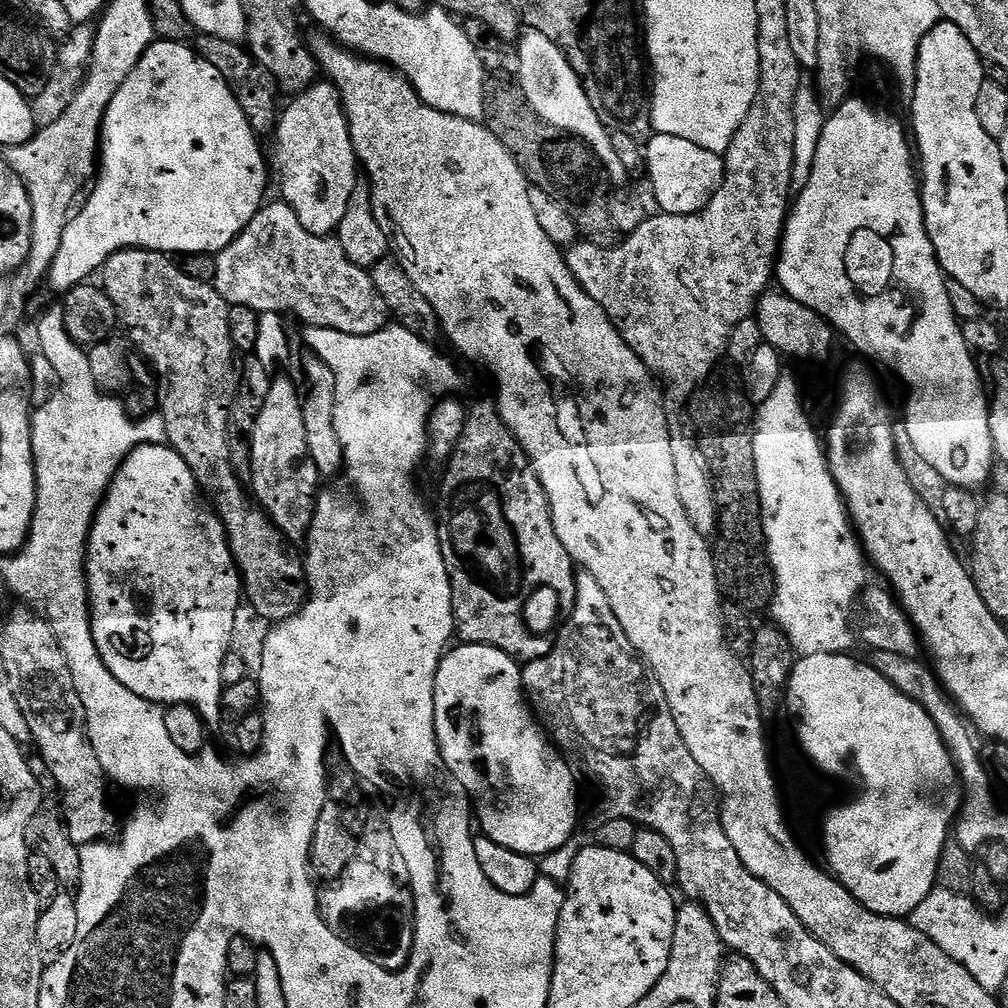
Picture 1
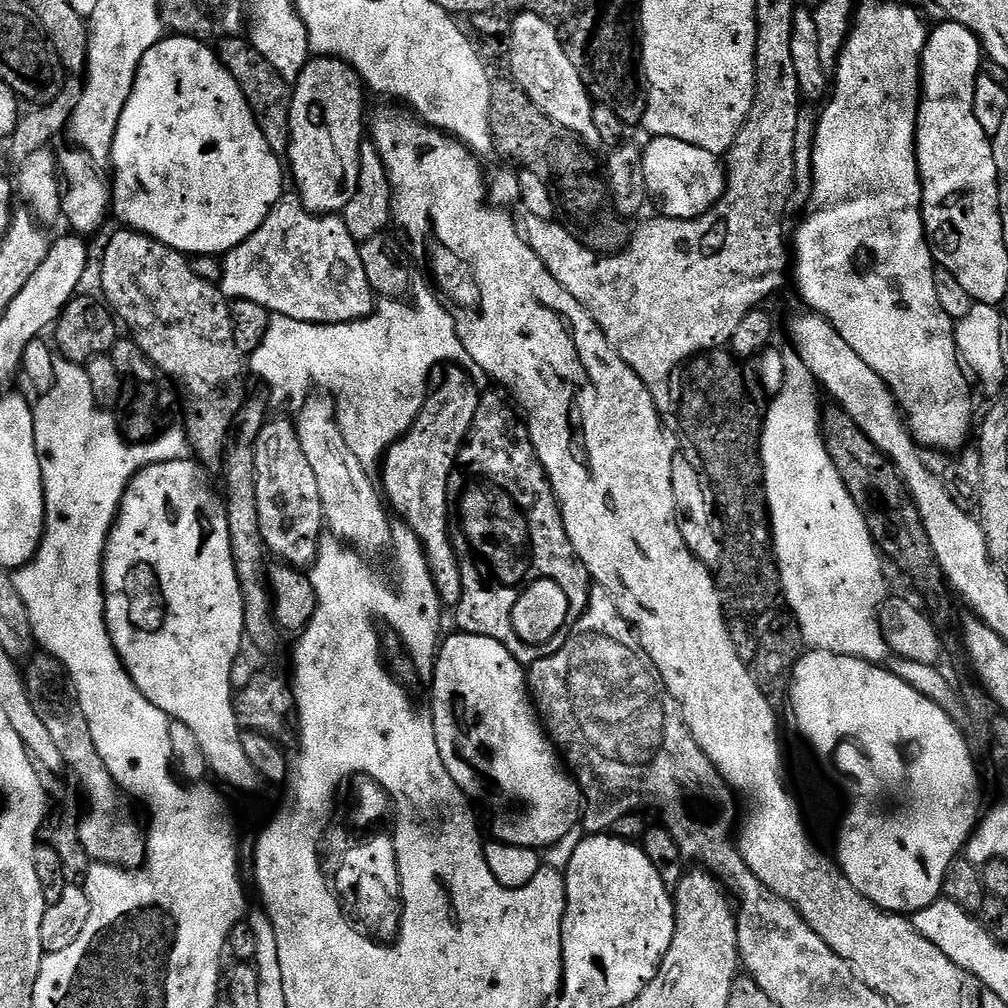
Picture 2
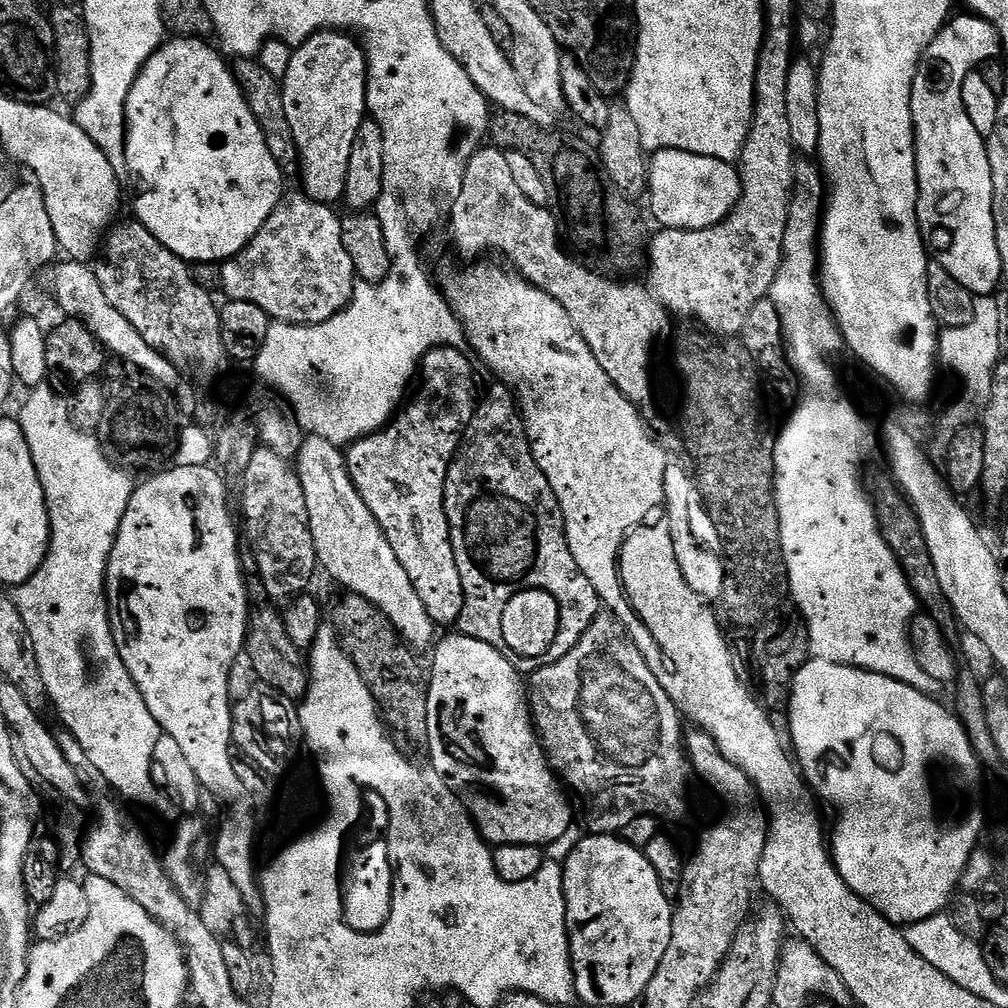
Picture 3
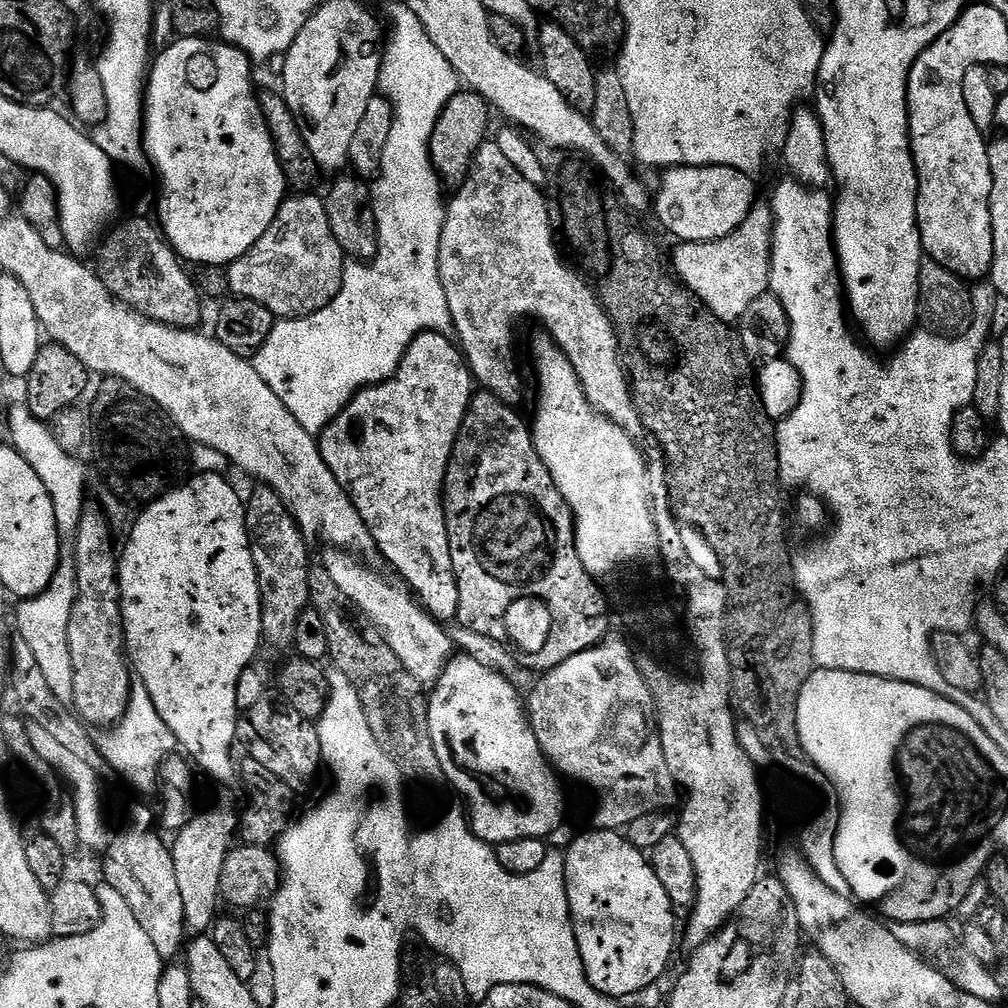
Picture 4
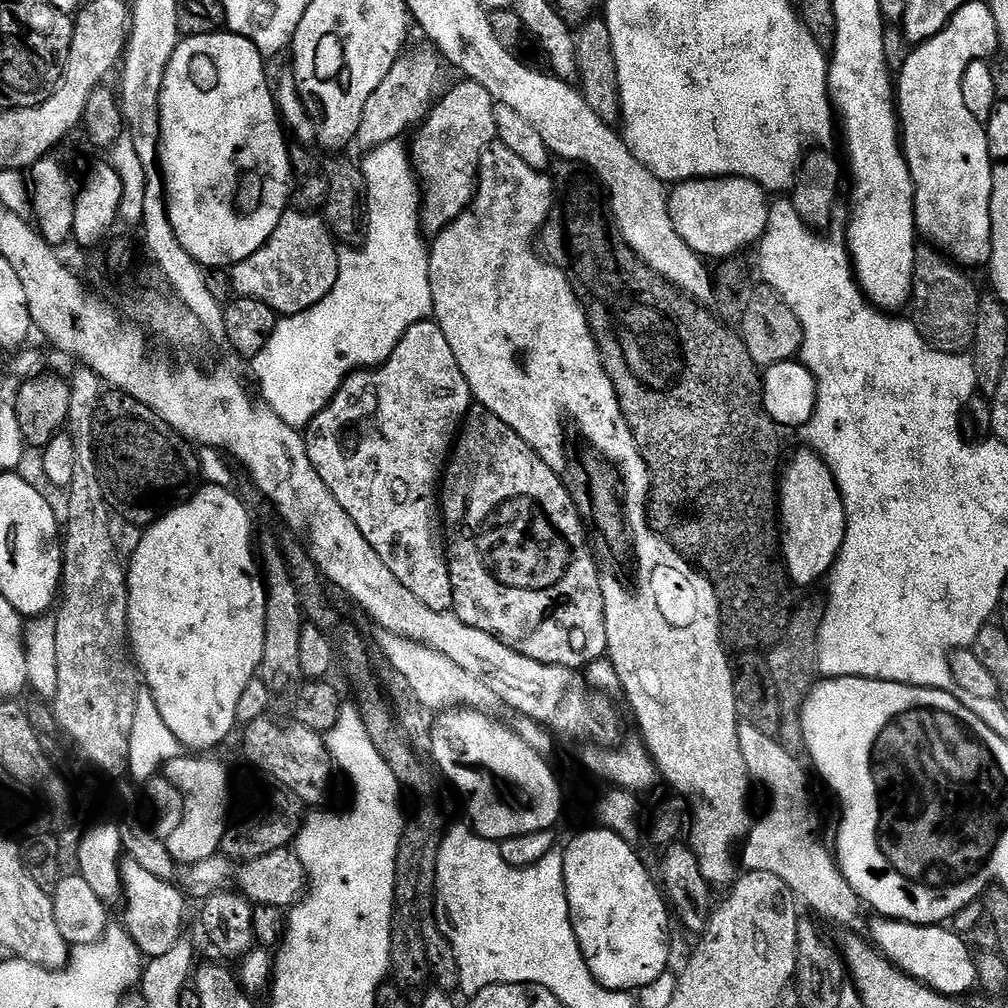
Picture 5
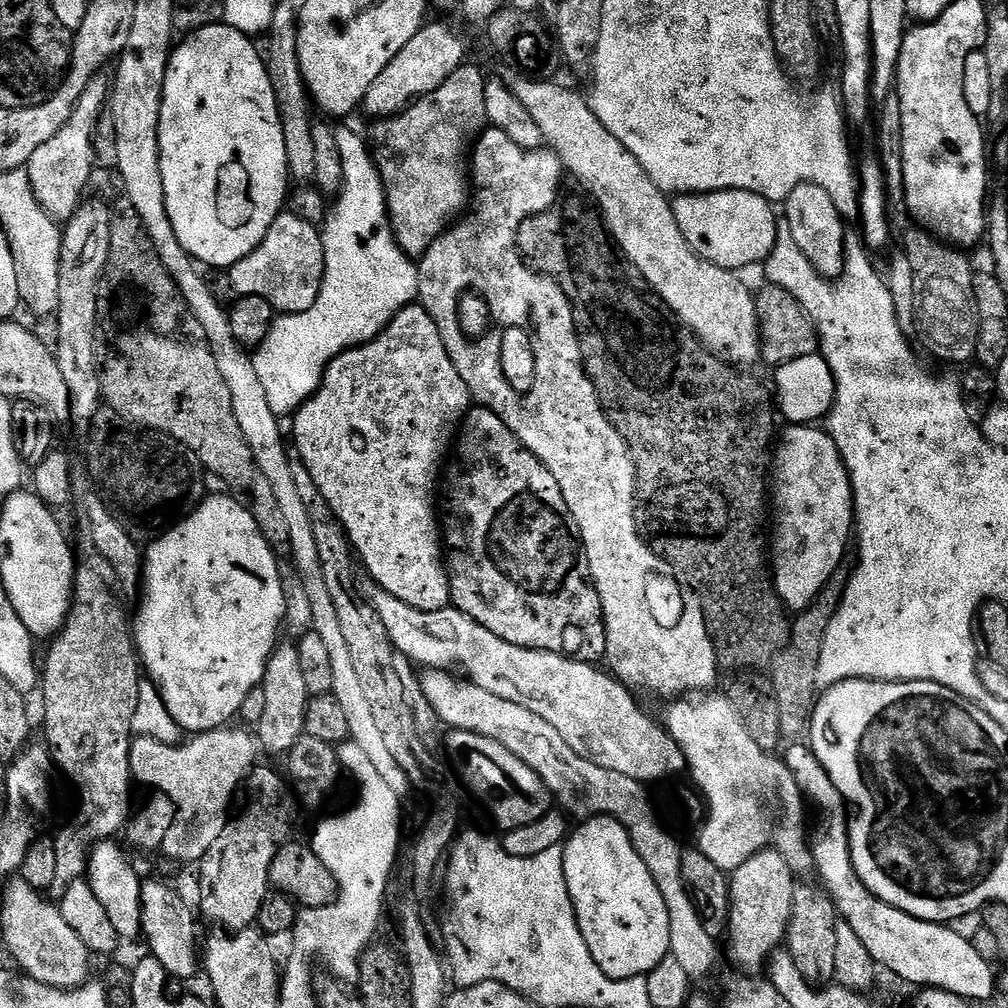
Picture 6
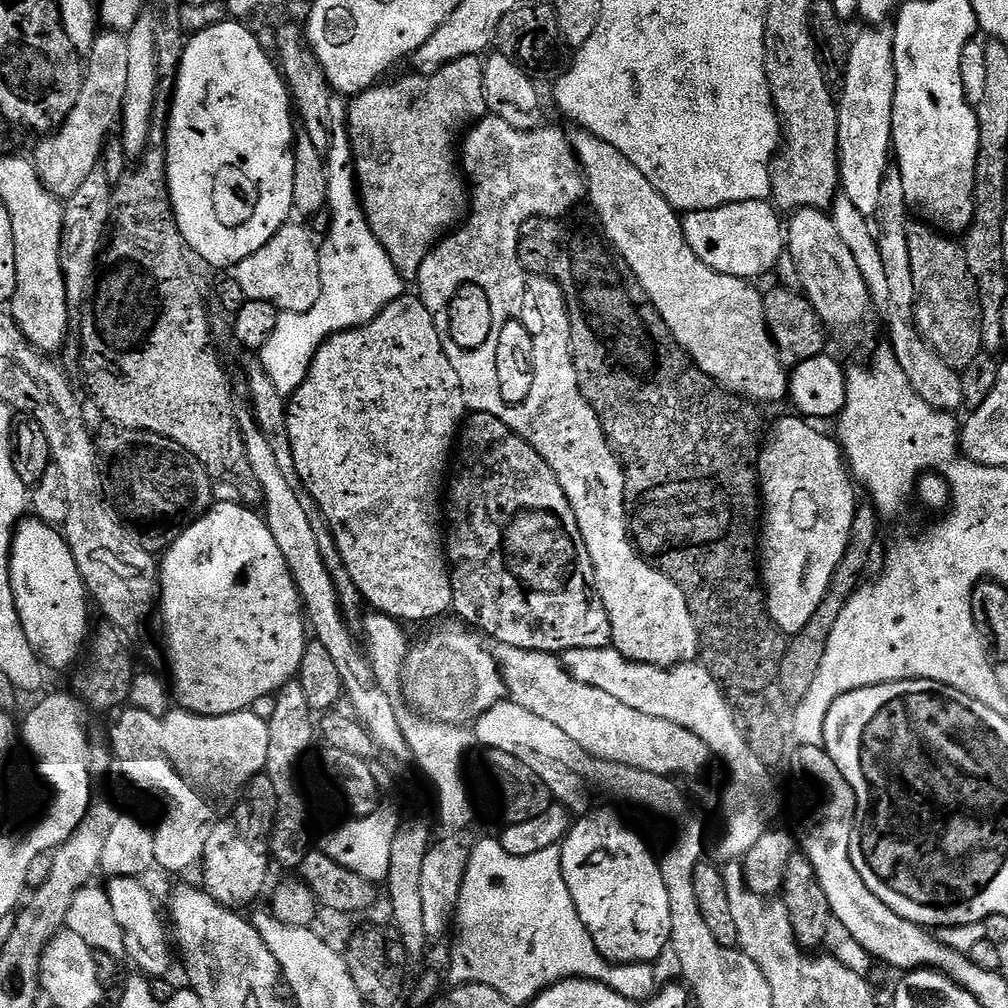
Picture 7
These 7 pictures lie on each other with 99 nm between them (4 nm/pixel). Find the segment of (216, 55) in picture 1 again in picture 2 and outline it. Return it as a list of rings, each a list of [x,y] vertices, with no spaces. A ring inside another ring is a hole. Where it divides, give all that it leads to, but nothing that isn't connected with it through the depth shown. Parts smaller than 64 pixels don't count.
[[[228,34],[218,47],[220,60],[226,66],[230,78],[238,82],[238,90],[246,98],[254,118],[258,122],[258,130],[262,130],[262,138],[270,145],[274,154],[284,158],[290,146],[290,106],[292,105],[292,88],[283,80],[282,75],[274,70],[265,58],[255,49],[251,41],[240,34]]]

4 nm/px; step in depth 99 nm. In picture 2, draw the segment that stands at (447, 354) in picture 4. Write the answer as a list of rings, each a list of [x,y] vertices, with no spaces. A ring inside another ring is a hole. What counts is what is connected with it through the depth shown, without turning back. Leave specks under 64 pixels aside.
[[[452,366],[445,372],[448,373],[441,378],[440,385],[429,391],[418,419],[384,453],[382,492],[391,511],[400,515],[399,519],[424,545],[424,554],[440,592],[441,605],[455,606],[462,598],[462,576],[452,549],[452,539],[448,537],[448,479],[474,422],[482,392],[472,385],[475,384],[473,377],[460,367]]]

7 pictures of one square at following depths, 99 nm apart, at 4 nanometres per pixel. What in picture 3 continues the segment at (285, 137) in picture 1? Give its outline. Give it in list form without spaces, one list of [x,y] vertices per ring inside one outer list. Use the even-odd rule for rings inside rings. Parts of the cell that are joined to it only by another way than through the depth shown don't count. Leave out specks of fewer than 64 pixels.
[[[344,30],[315,32],[307,42],[293,51],[289,69],[282,79],[282,87],[286,118],[290,118],[294,142],[298,142],[303,191],[319,204],[335,205],[335,200],[344,200],[346,170],[350,170],[350,146],[354,146],[358,126],[365,120],[368,107],[368,57],[364,55],[361,41]]]

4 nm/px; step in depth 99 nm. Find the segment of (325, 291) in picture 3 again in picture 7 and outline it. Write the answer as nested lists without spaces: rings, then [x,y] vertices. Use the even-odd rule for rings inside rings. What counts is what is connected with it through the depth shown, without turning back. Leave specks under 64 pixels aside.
[[[300,222],[283,224],[250,258],[235,265],[234,277],[242,288],[242,294],[249,300],[261,300],[272,303],[280,312],[305,312],[318,302],[318,294],[322,287],[320,277],[320,250],[318,240],[307,232]]]

